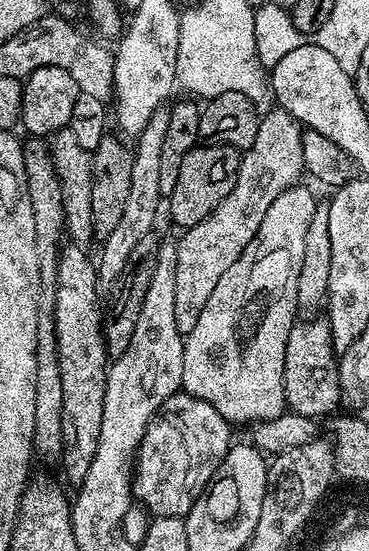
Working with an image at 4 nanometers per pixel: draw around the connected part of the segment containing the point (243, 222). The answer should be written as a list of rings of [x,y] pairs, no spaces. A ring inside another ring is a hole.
[[[275,110],[260,115],[258,137],[254,137],[254,145],[241,154],[234,189],[226,193],[216,211],[210,213],[204,221],[199,221],[198,225],[187,228],[181,234],[184,236],[176,243],[174,321],[183,336],[194,329],[202,313],[202,305],[206,305],[210,293],[214,293],[222,273],[226,273],[226,269],[230,269],[230,265],[242,257],[242,249],[254,241],[254,233],[258,233],[258,225],[262,225],[266,209],[274,205],[283,191],[297,186],[301,182],[300,175],[305,174],[302,124],[290,112]]]

